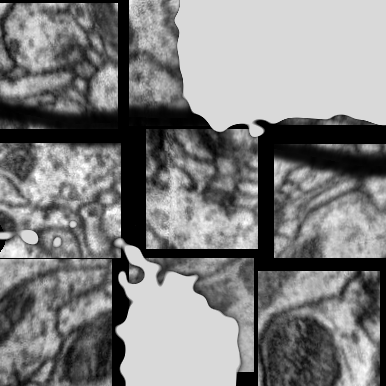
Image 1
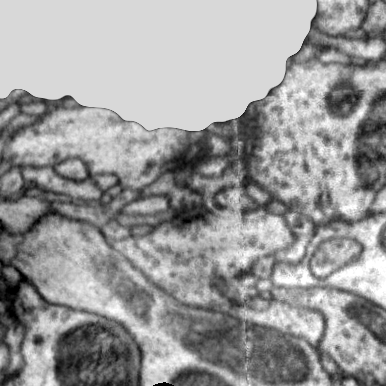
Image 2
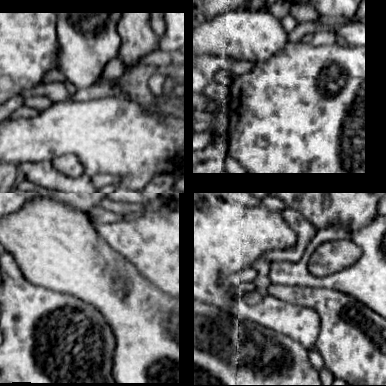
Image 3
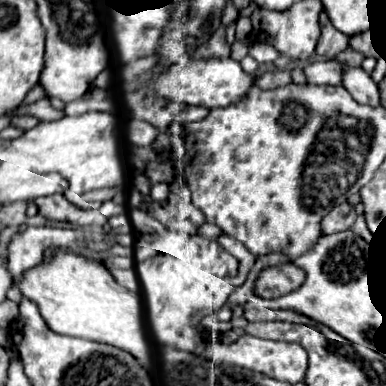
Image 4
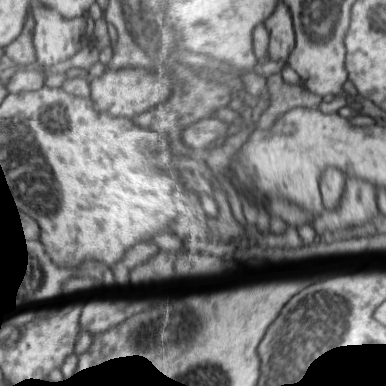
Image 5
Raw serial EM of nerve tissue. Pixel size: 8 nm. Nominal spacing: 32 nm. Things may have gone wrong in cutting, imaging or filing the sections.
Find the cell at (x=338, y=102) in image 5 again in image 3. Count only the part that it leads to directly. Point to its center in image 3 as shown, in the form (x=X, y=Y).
(x=56, y=91)

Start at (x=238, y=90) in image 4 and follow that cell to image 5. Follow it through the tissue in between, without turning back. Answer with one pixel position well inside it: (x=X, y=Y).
(x=123, y=94)

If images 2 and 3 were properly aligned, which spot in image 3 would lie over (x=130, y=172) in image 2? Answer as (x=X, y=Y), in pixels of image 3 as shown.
(x=125, y=173)

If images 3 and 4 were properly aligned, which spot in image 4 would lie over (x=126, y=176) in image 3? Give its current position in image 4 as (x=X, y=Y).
(x=112, y=191)

